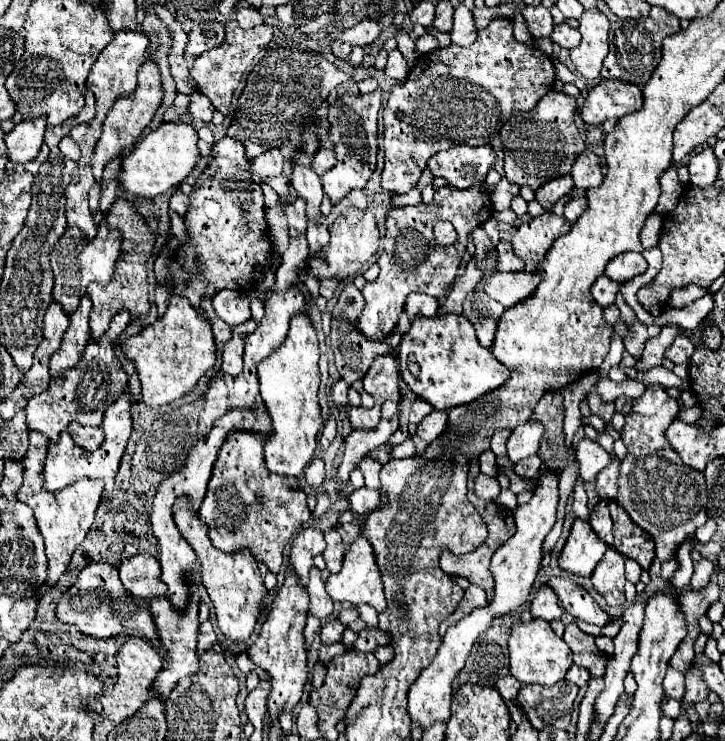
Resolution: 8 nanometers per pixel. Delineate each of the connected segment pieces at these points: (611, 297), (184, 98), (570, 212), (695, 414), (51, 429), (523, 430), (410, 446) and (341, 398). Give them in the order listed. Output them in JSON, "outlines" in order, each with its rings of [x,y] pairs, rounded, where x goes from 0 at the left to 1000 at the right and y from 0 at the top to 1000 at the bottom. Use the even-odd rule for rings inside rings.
{"outlines":[[[[837,372],[823,375],[823,378],[821,378],[821,383],[815,386],[815,397],[818,397],[821,408],[823,408],[823,410],[829,410],[832,416],[848,408],[851,394],[854,394],[854,383],[851,383],[851,381],[846,381],[846,378],[843,378],[843,375],[837,375]]],[[[247,127],[247,132],[241,132],[241,140],[228,151],[228,162],[230,165],[241,165],[247,162],[261,146],[261,130],[258,127]]],[[[793,267],[779,275],[779,294],[790,302],[807,286],[807,281],[810,281],[810,267]]],[[[959,545],[956,551],[939,551],[939,556],[937,556],[937,561],[934,561],[934,564],[945,567],[948,572],[959,572],[959,570],[964,570],[964,567],[967,567],[967,561],[970,561],[967,545]]],[[[150,453],[126,459],[114,472],[112,486],[101,497],[90,499],[84,510],[73,510],[65,529],[46,534],[34,551],[40,578],[48,578],[70,591],[79,588],[84,580],[90,580],[98,567],[106,567],[114,575],[126,575],[126,572],[137,575],[142,570],[145,553],[175,524],[175,502],[170,499],[170,491],[161,486],[156,467],[159,459],[153,459]]],[[[727,570],[721,575],[713,575],[699,594],[699,618],[705,626],[713,626],[719,618],[741,613],[741,599],[749,588],[746,572]]],[[[561,591],[559,596],[553,596],[553,599],[545,602],[545,607],[539,610],[539,619],[567,618],[567,615],[572,615],[572,613],[575,613],[575,610],[572,610],[572,599],[570,599],[567,591]]],[[[468,513],[459,524],[457,524],[457,537],[465,548],[479,548],[481,545],[481,537],[479,537],[479,526],[481,526],[481,518]]]]}

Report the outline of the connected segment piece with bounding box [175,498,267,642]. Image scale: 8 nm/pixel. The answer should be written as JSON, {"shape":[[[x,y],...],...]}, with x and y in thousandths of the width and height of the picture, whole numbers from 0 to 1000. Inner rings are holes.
{"shape":[[[250,672],[250,677],[241,683],[241,707],[274,753],[277,785],[297,818],[305,853],[321,866],[338,866],[360,831],[360,812],[368,804],[368,794],[363,791],[352,753],[341,742],[327,748],[308,748],[305,742],[297,742],[286,726],[283,710],[277,707],[274,696],[261,688],[261,677],[255,677],[255,672]]]}

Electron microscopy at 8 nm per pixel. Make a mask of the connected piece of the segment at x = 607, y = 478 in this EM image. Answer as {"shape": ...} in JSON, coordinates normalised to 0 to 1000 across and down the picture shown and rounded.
{"shape":[[[846,621],[840,632],[834,632],[823,645],[821,645],[821,664],[826,675],[848,675],[851,667],[851,632],[854,621]]]}

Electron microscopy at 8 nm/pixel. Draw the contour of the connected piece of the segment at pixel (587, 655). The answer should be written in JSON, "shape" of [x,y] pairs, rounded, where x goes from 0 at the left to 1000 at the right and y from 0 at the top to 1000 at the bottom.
{"shape":[[[785,842],[779,848],[777,864],[790,877],[790,891],[793,891],[796,899],[810,901],[815,907],[815,912],[832,912],[834,910],[837,885],[829,877],[823,877],[818,858],[801,853],[796,848],[796,842]]]}

